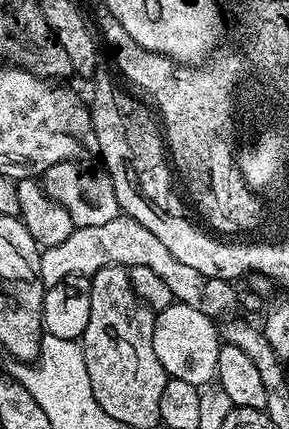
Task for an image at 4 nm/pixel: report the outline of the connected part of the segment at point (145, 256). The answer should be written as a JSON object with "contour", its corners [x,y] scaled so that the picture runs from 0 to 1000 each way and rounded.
{"contour":[[[419,503],[381,513],[370,522],[336,522],[325,531],[263,529],[197,573],[159,573],[138,587],[138,650],[163,671],[201,662],[201,653],[228,653],[228,643],[298,643],[315,648],[370,620],[502,620],[522,625],[588,671],[599,697],[657,718],[685,718],[720,741],[772,744],[824,713],[824,683],[799,655],[782,648],[706,643],[675,625],[630,615],[561,571],[561,559],[519,541],[519,531],[491,531],[478,513]]]}

